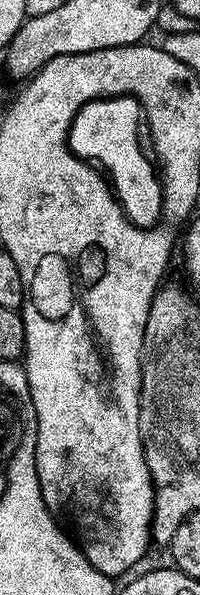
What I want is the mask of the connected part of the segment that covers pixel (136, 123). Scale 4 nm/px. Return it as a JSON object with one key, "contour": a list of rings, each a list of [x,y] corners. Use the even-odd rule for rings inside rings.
{"contour":[[[116,96],[113,99],[96,99],[84,105],[72,119],[68,146],[81,159],[98,164],[107,173],[129,222],[147,229],[155,226],[161,218],[163,186],[151,158],[142,151],[140,131],[142,135],[142,112],[135,98]],[[136,207],[152,207],[152,211],[136,215]]]}

